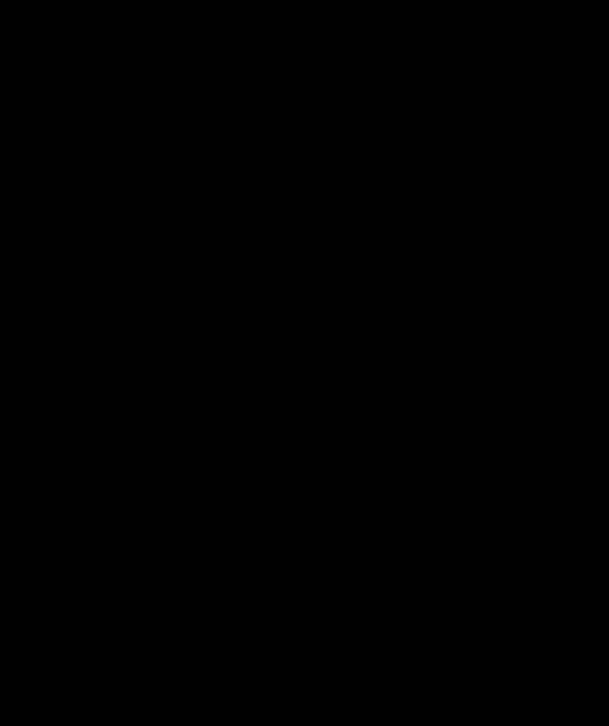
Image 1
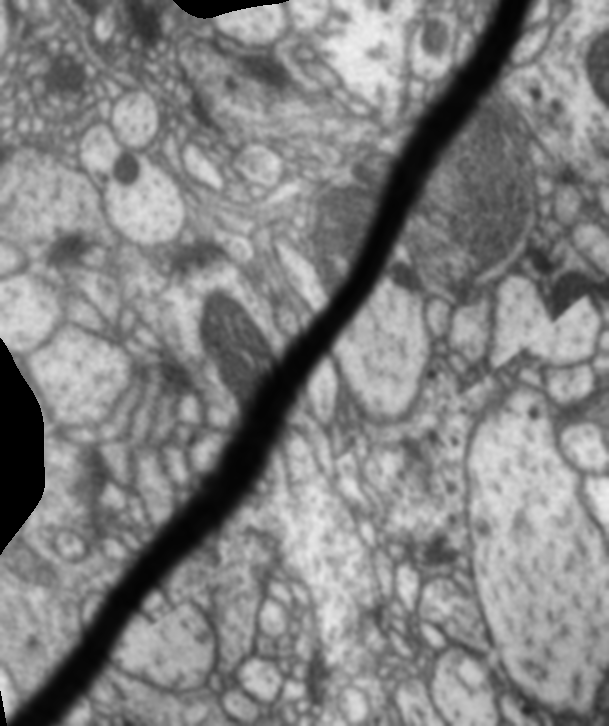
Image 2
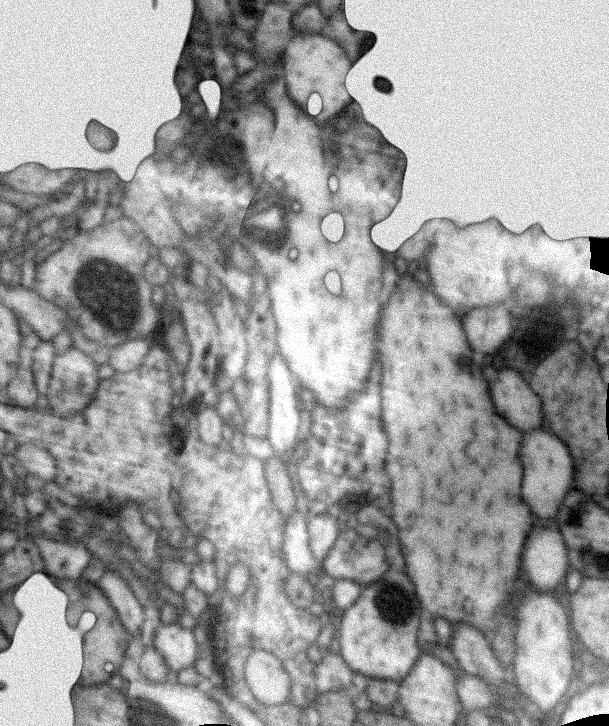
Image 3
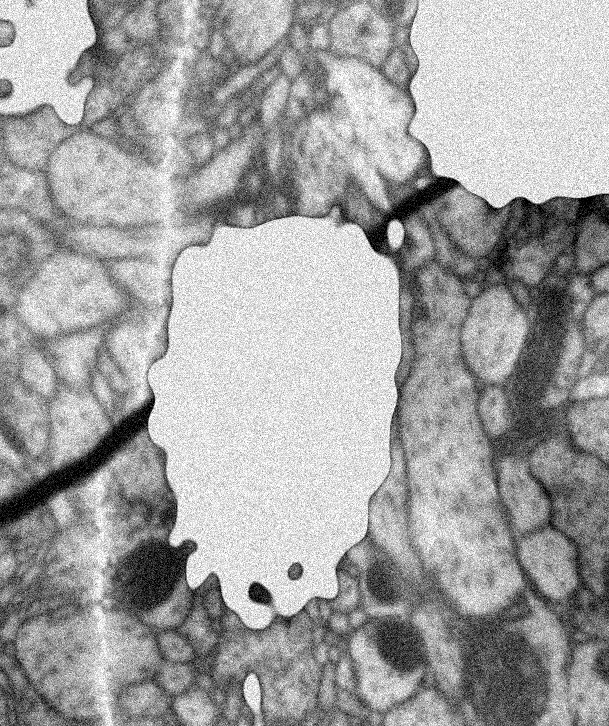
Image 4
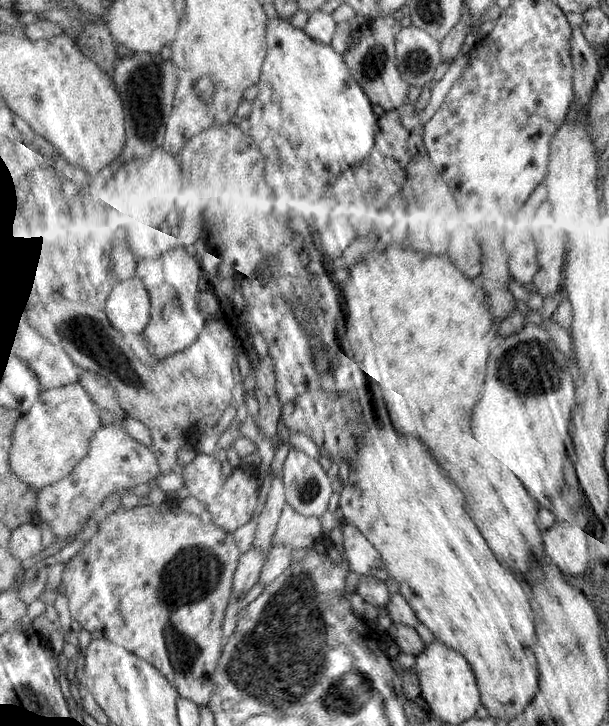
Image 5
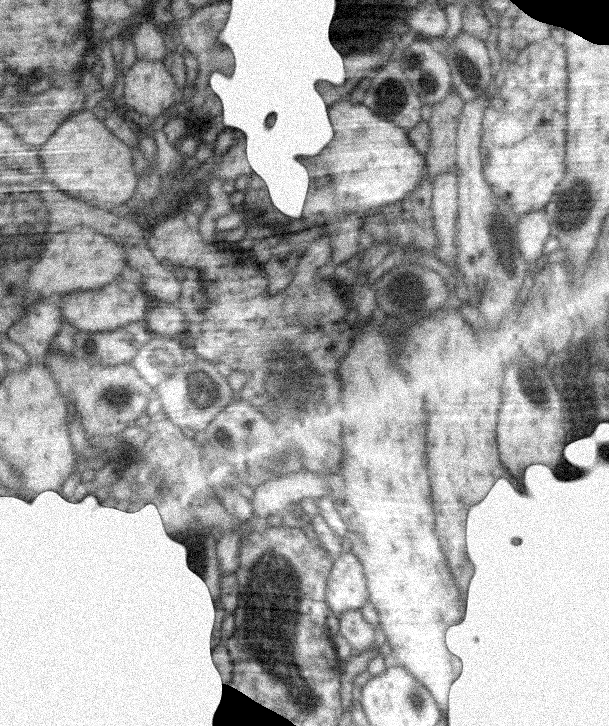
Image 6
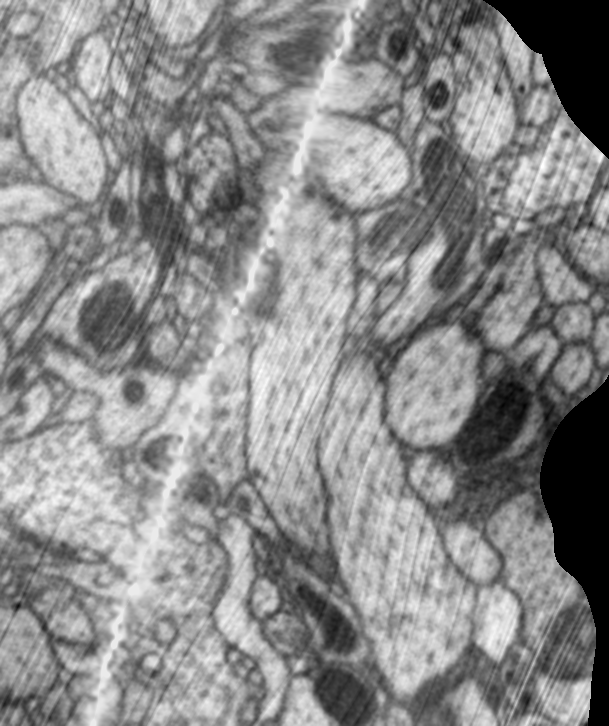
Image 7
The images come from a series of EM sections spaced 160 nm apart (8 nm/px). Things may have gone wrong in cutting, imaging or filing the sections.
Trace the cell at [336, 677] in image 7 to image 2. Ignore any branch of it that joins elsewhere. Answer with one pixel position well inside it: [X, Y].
[464, 694]

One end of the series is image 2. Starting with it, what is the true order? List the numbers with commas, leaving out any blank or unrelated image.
2, 3, 7, 4, 6, 5

